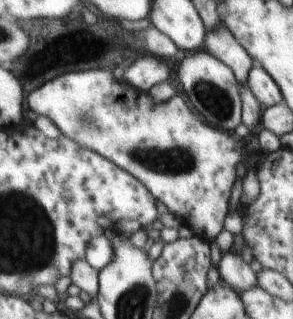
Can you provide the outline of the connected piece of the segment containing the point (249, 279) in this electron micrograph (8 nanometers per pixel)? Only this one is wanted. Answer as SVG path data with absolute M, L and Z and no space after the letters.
M228 249L222 252L219 264L219 274L221 281L233 287L239 293L256 287L258 284L258 274L245 262L241 253Z

